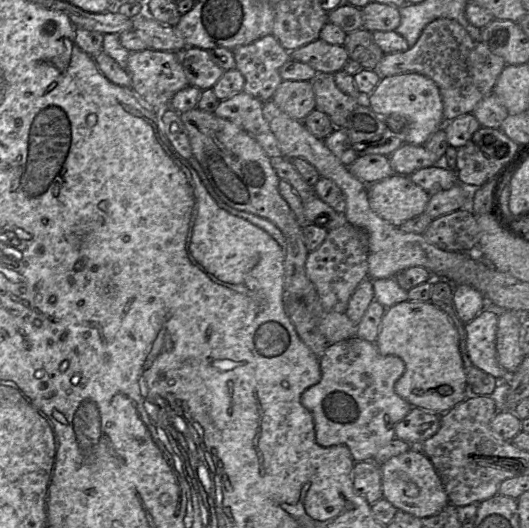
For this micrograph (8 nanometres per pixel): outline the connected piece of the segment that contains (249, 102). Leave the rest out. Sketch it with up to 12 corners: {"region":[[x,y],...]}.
{"region":[[242,91],[219,101],[214,113],[253,136],[271,159],[278,141],[262,101]]}

